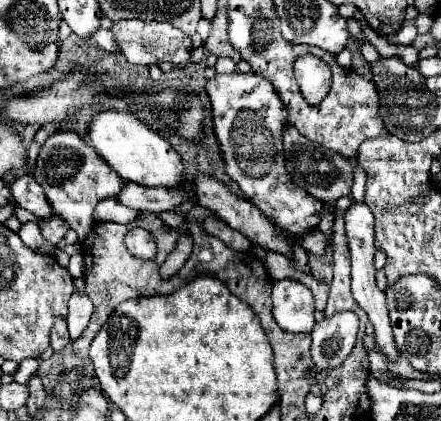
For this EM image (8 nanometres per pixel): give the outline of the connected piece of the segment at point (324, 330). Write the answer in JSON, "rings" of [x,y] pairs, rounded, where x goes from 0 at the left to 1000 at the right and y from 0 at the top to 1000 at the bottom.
{"rings":[[[771,739],[735,753],[707,781],[707,853],[726,881],[757,876],[798,838],[807,819],[812,753],[798,739]]]}

